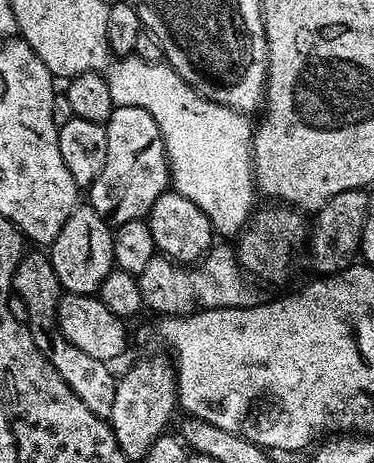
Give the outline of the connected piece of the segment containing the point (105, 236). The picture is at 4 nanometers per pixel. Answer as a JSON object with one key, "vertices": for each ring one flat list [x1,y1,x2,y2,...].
{"vertices":[[77,205,76,210,66,220,62,232,50,243,52,267,58,276,61,287,69,295,92,296,99,291,108,273,114,269,112,260,113,227,100,217,91,205]]}

